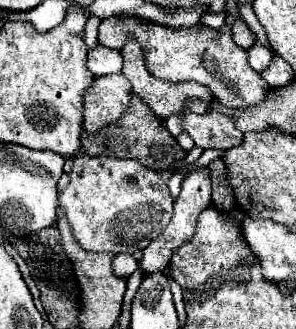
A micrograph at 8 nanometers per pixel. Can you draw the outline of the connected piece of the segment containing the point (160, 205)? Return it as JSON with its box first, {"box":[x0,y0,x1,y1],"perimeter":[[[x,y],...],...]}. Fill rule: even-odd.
{"box":[58,154,174,254],"perimeter":[[[82,154],[74,158],[70,184],[58,194],[58,208],[84,250],[138,254],[170,222],[174,198],[166,180],[140,162]]]}

